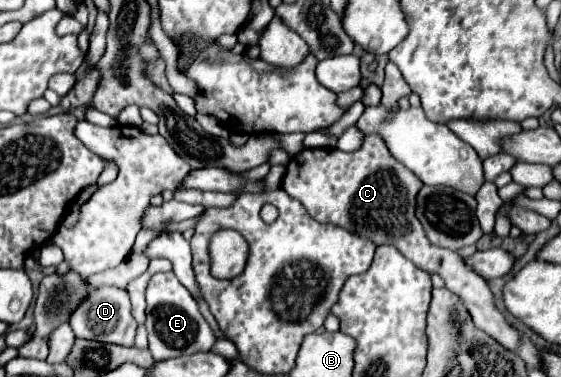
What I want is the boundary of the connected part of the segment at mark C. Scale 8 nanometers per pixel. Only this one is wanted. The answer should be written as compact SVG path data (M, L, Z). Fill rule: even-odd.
M368 136L356 152L340 152L336 148L304 148L290 158L284 174L282 188L290 198L304 204L314 220L320 224L334 224L348 230L354 236L368 238L376 246L392 244L418 268L442 276L446 288L454 292L466 310L470 312L474 324L498 340L504 348L518 348L518 330L510 326L504 314L496 308L494 296L482 276L478 276L470 266L464 264L460 254L454 250L438 248L428 242L426 232L416 218L416 194L424 184L402 164L398 164L384 140L380 136Z

